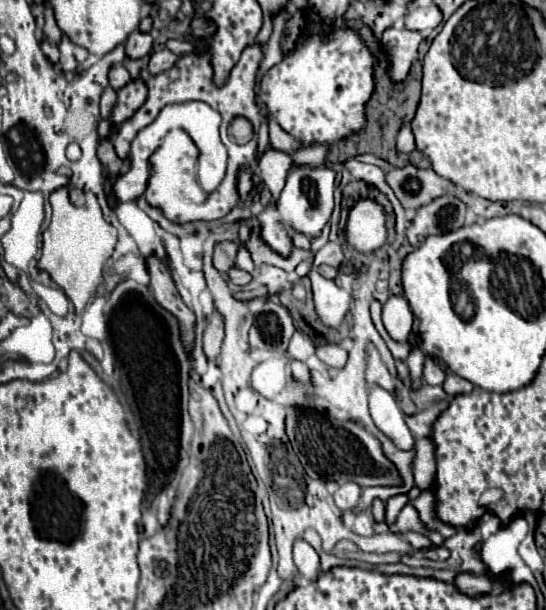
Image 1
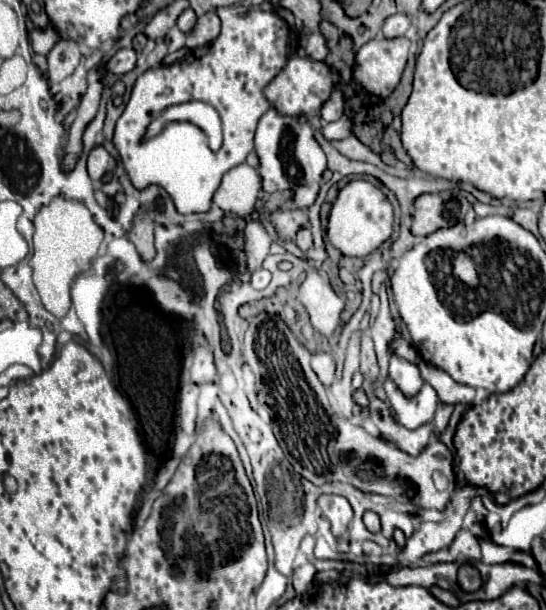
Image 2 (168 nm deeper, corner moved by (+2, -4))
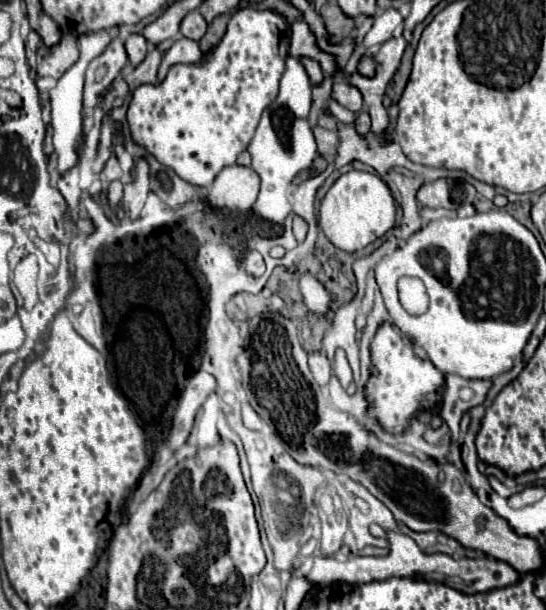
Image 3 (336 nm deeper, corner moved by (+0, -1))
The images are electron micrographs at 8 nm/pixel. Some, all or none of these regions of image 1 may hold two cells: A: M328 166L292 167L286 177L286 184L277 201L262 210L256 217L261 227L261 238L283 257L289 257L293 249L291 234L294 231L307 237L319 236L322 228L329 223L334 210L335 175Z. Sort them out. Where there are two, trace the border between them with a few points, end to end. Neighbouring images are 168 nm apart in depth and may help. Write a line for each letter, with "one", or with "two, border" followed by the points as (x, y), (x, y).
A: one

